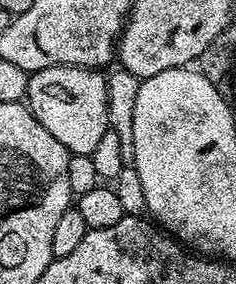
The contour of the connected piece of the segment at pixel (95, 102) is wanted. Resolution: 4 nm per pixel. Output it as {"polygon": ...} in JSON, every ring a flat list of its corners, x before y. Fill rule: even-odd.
{"polygon":[[56,65,40,69,29,78,27,104,29,110,63,143,70,154,95,151,99,139,103,139,105,130,109,128,107,115,106,74,95,69,84,69,78,65]]}

